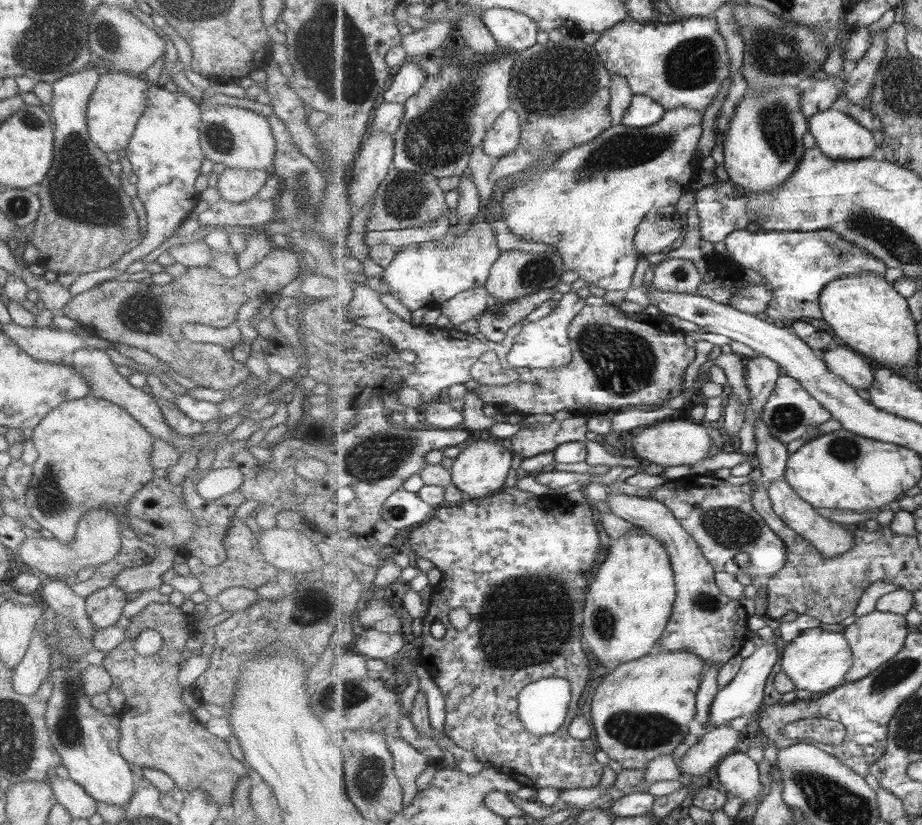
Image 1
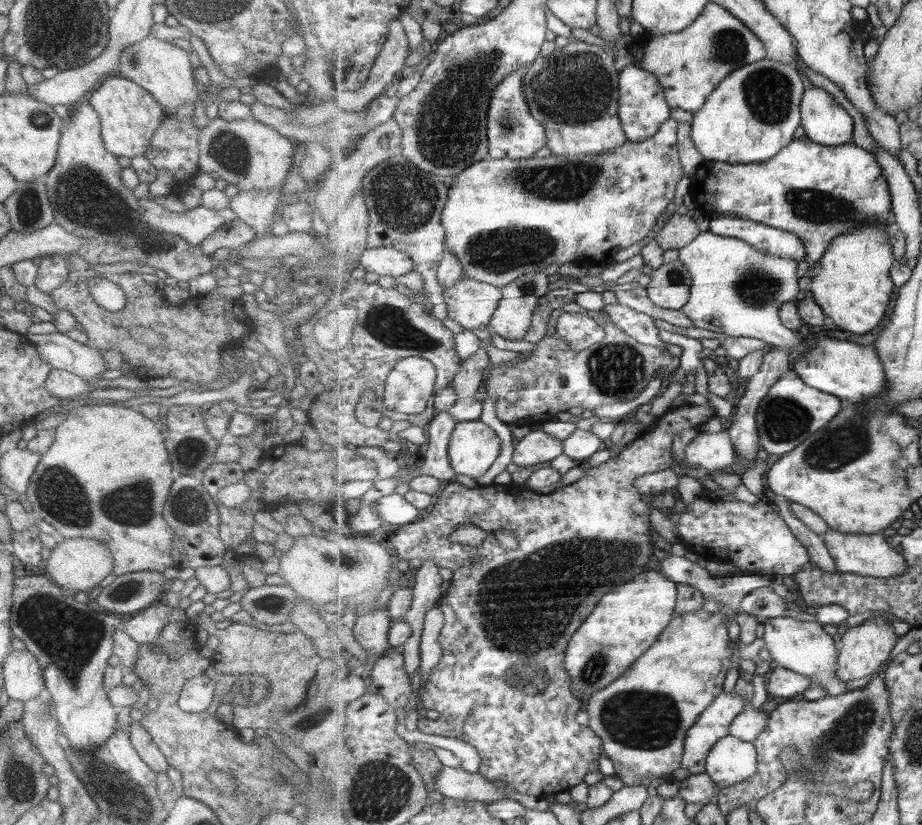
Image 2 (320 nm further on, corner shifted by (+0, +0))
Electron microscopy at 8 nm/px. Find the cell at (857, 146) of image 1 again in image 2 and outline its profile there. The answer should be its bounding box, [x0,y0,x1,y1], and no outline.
[800,86,853,146]

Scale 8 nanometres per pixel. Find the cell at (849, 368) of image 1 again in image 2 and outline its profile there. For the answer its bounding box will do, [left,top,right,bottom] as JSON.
[678,230,808,354]

